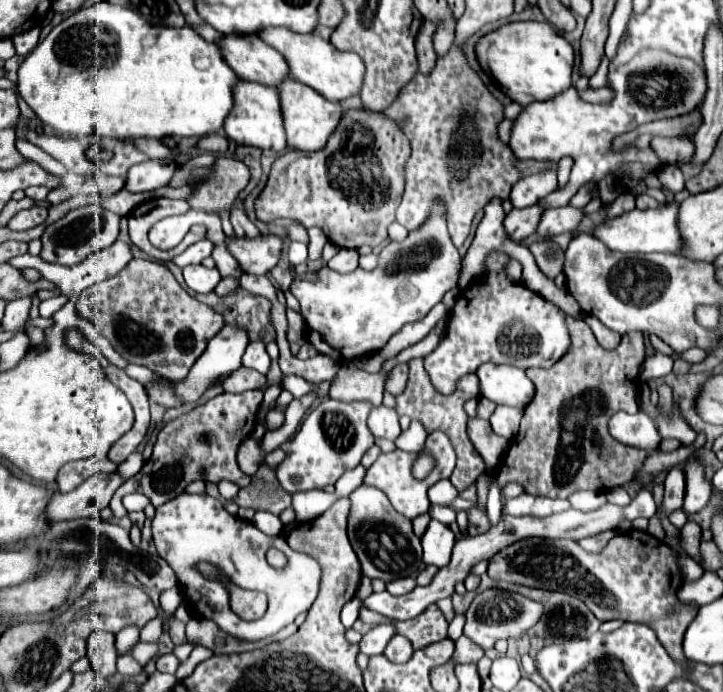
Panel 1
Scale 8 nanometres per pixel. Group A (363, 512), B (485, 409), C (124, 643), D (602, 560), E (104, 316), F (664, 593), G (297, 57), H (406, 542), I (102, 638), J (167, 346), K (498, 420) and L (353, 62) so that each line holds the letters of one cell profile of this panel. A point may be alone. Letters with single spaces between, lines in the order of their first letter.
A H
B
C
D F
E J
G L
I
K

